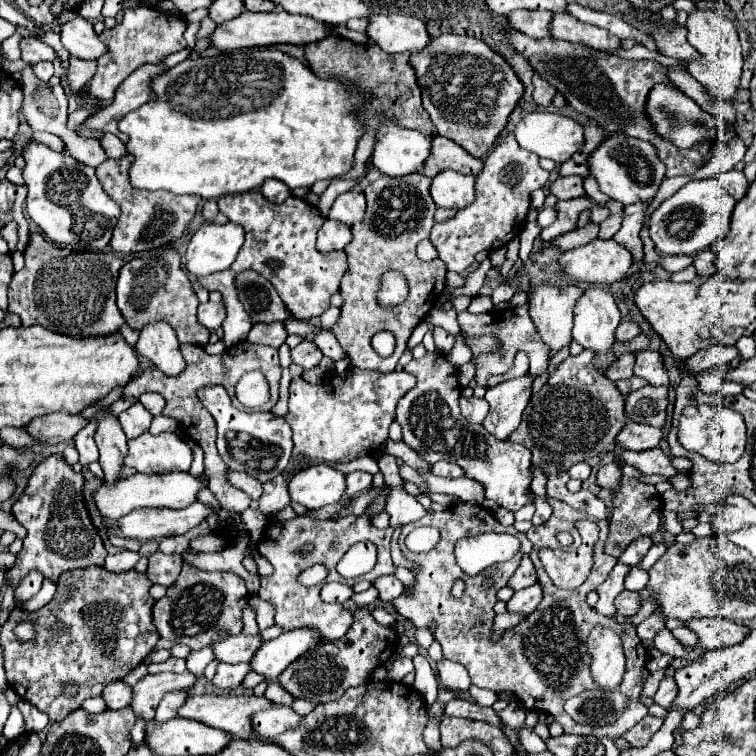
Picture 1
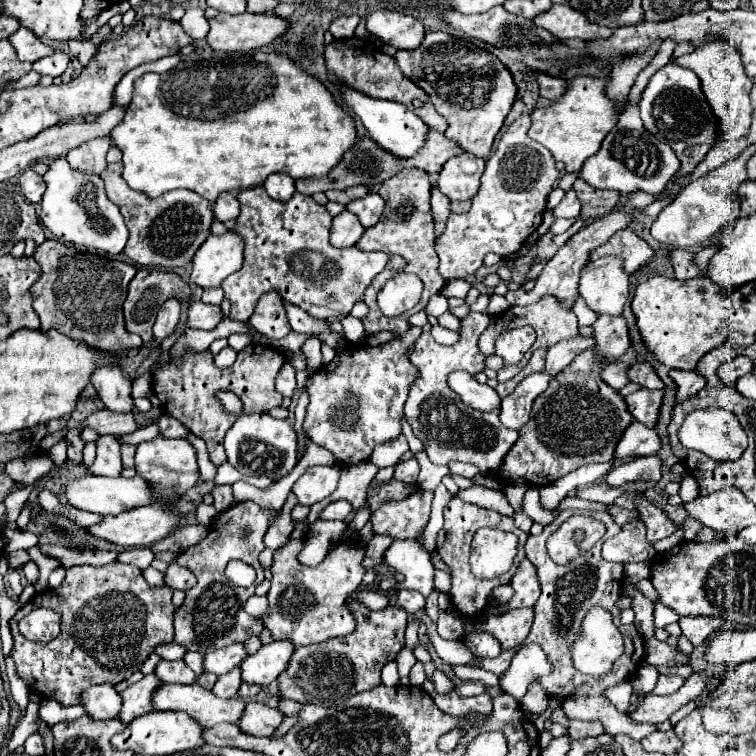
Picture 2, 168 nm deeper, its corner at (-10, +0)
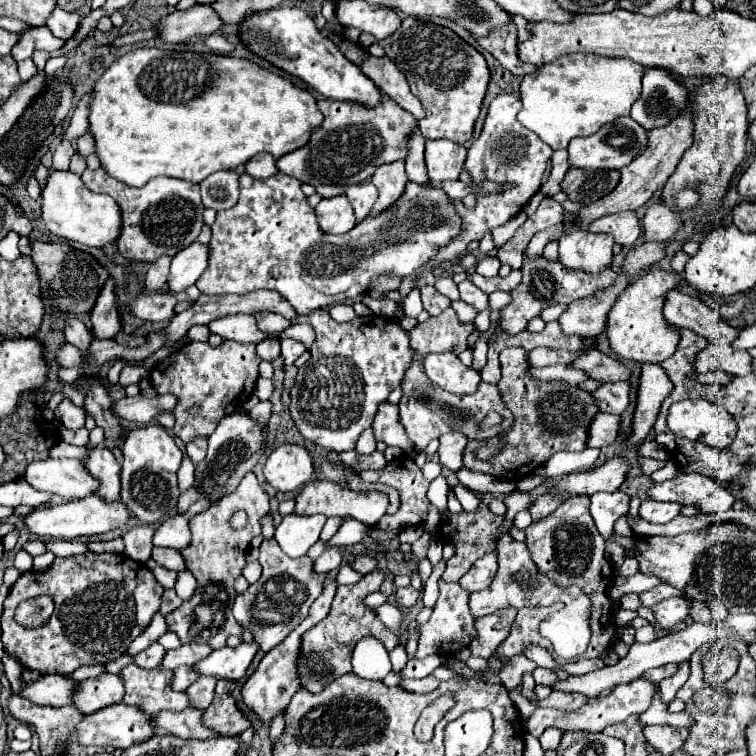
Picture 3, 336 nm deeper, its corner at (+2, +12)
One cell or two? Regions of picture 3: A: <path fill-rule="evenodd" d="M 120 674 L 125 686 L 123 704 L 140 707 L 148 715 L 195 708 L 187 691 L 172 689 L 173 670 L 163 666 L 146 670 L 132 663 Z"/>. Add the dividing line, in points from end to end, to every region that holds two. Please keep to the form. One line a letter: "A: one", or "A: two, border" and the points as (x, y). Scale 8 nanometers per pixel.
A: one

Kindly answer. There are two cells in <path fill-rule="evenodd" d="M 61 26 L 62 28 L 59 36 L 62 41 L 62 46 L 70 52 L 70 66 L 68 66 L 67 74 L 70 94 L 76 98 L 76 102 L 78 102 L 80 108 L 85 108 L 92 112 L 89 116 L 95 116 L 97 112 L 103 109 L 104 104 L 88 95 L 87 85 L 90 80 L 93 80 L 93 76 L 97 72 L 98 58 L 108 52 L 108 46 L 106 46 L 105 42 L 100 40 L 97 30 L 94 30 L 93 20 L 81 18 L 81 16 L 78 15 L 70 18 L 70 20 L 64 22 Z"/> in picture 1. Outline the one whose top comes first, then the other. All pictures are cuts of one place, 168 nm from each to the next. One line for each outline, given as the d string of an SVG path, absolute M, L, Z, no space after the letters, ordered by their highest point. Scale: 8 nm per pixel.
M78 15L61 26L60 40L62 46L70 52L70 57L98 61L100 56L108 52L108 46L100 40L97 30L94 30L93 20Z
M71 56L69 62L67 79L70 94L76 98L80 108L92 112L89 116L95 116L97 112L103 109L104 104L88 95L87 85L90 80L93 80L93 76L97 72L97 61L81 60Z

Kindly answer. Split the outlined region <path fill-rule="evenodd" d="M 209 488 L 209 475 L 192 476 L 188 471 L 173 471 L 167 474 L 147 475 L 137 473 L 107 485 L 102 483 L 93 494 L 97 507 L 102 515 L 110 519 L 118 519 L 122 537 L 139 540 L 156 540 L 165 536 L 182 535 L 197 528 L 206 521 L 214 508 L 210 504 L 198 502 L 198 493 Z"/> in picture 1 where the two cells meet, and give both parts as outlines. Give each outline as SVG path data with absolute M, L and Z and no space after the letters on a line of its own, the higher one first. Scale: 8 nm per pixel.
M173 471L167 474L147 475L137 473L131 478L125 478L107 485L102 483L93 494L97 507L102 515L110 519L119 519L137 508L166 507L170 509L187 508L198 501L198 493L204 488L209 488L209 475L192 476L188 471Z
M198 501L182 509L143 507L119 518L117 523L122 531L122 537L144 543L147 540L160 541L165 536L189 532L205 522L213 512L214 508L210 504Z

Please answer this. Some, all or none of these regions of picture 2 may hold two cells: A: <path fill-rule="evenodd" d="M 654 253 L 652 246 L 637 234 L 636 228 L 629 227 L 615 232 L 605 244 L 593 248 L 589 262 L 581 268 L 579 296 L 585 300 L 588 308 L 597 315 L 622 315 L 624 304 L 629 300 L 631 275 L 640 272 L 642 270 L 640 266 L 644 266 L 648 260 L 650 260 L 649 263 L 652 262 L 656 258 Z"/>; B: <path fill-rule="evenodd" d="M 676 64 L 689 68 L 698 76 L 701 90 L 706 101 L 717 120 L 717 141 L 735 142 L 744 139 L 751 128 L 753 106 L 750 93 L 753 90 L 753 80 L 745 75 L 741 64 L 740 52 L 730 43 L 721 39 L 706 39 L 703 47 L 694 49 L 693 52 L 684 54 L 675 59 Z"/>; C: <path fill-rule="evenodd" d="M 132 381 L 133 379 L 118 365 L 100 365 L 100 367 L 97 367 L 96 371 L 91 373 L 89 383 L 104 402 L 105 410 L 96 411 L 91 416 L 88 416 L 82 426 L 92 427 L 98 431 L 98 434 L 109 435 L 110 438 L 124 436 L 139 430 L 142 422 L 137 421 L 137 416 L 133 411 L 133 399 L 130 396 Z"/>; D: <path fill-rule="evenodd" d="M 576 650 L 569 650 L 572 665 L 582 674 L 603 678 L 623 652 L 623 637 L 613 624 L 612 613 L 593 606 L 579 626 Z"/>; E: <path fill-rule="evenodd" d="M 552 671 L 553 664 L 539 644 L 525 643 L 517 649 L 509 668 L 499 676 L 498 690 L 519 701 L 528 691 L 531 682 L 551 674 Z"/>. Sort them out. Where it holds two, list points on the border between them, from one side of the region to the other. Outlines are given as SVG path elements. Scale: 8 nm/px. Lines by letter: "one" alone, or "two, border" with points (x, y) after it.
A: two, border (589, 261), (610, 254), (619, 255), (623, 259), (624, 269), (630, 275)
B: one
C: two, border (105, 409), (119, 411), (132, 411)
D: one
E: one

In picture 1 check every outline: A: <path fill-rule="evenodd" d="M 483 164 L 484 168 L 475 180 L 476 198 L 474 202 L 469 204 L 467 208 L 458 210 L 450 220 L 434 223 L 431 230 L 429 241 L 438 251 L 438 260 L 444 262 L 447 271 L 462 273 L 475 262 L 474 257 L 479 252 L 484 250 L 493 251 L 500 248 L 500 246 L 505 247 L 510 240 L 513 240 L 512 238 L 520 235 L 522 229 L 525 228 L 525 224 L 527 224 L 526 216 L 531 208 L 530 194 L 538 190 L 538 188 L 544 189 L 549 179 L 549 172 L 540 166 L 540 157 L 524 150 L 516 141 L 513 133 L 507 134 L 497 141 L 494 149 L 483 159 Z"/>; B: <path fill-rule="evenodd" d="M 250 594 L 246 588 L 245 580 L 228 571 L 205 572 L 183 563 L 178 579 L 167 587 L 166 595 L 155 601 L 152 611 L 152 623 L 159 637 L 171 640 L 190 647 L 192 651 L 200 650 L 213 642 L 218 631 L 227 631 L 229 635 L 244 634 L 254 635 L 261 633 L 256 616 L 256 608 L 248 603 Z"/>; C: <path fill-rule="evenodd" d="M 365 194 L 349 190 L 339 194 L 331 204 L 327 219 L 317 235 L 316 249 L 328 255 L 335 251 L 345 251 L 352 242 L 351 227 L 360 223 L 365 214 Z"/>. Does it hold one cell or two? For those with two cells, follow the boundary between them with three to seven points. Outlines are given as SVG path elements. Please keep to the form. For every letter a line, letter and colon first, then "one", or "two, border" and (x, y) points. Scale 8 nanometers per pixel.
A: one
B: two, border (247, 602), (241, 612), (241, 631)
C: two, border (327, 219), (337, 219), (351, 226)

